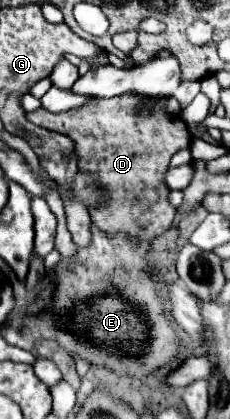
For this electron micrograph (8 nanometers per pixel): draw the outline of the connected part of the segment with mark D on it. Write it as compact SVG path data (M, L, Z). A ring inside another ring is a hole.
M99 99L99 101L83 105L77 111L67 111L59 115L39 109L33 113L27 113L27 119L31 119L31 123L35 125L41 125L41 127L47 127L51 131L59 131L71 137L75 143L75 151L79 155L79 167L85 171L97 171L101 183L109 187L113 203L103 211L91 211L91 221L107 233L131 233L141 241L149 241L169 231L177 215L177 209L169 203L171 189L165 185L165 175L169 169L171 155L183 147L189 147L191 133L183 129L183 121L177 115L167 115L161 109L157 109L155 115L147 119L135 117L135 109L141 103L143 99Z

